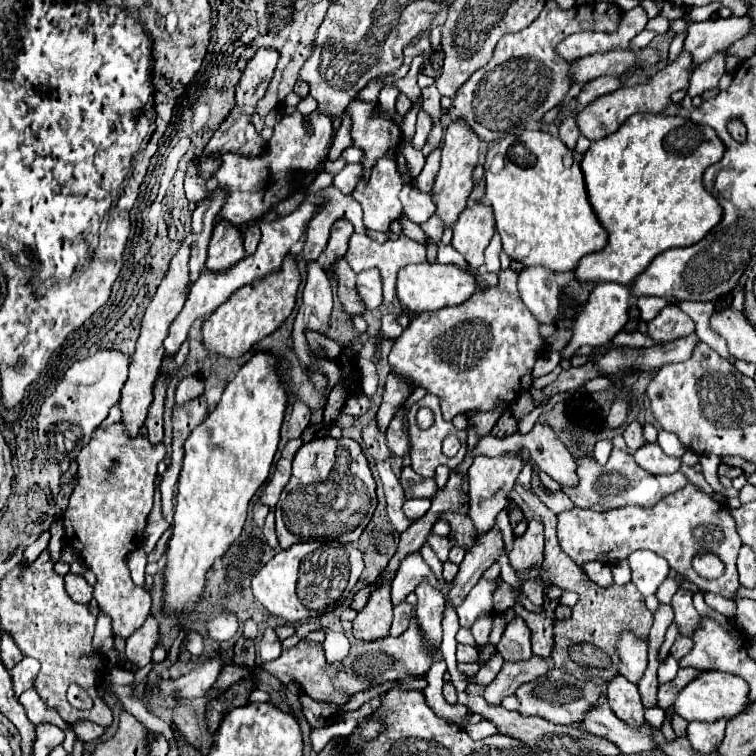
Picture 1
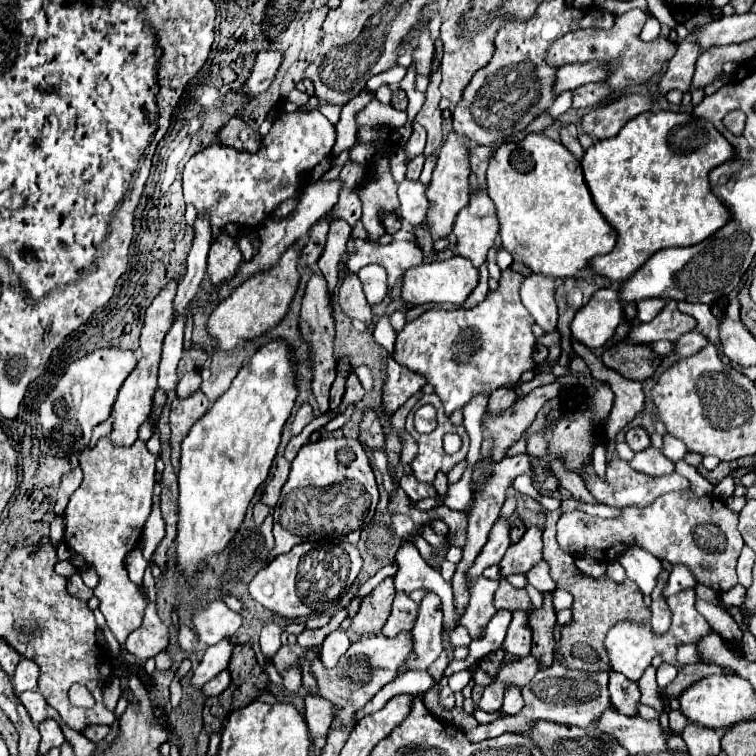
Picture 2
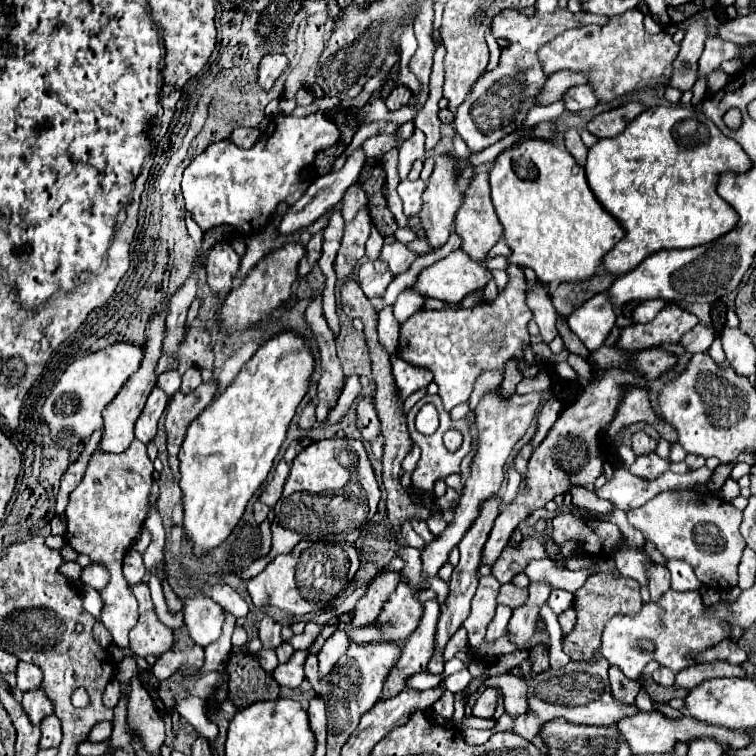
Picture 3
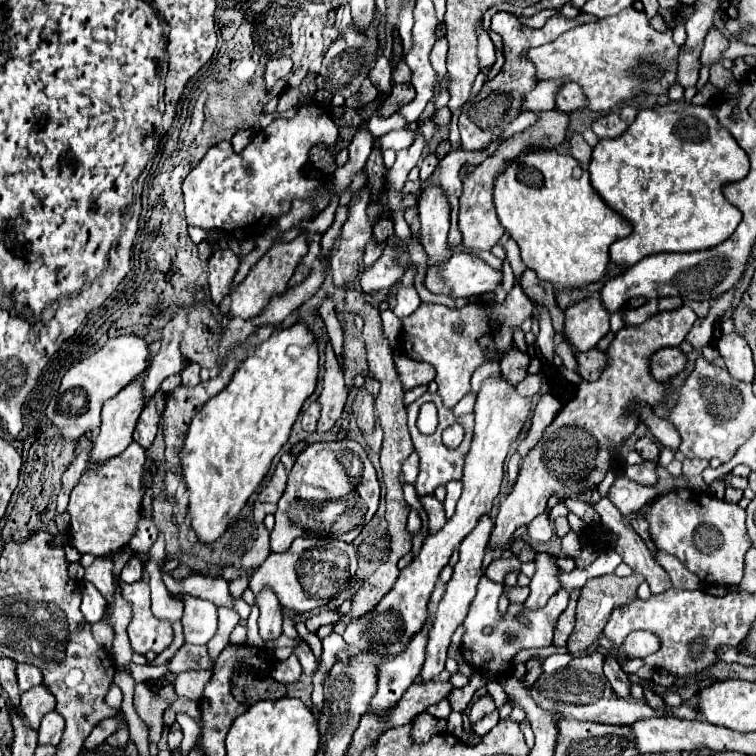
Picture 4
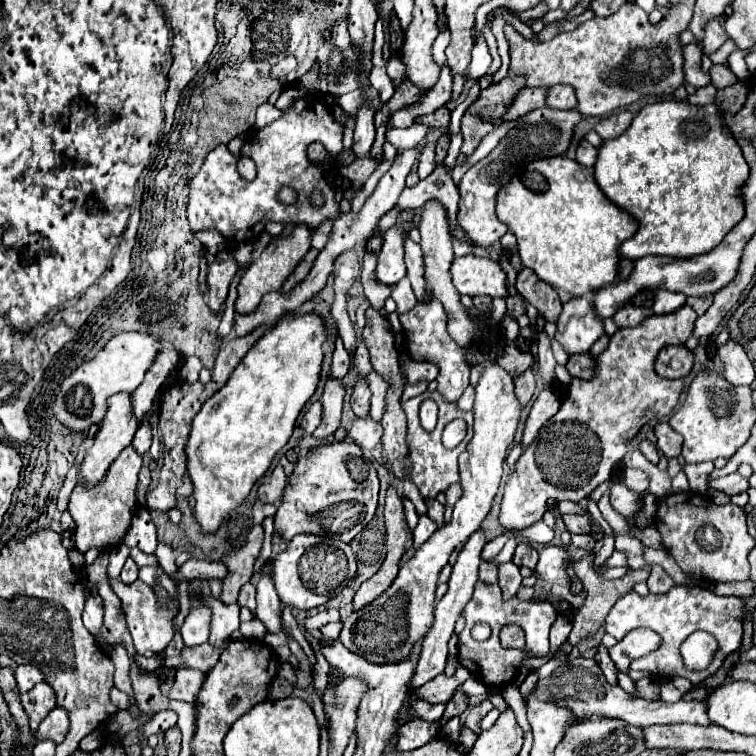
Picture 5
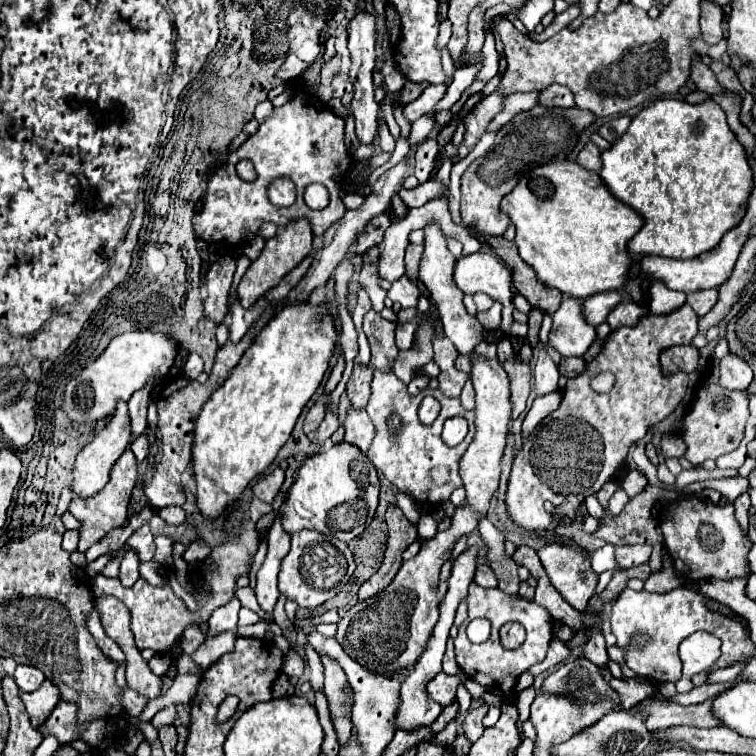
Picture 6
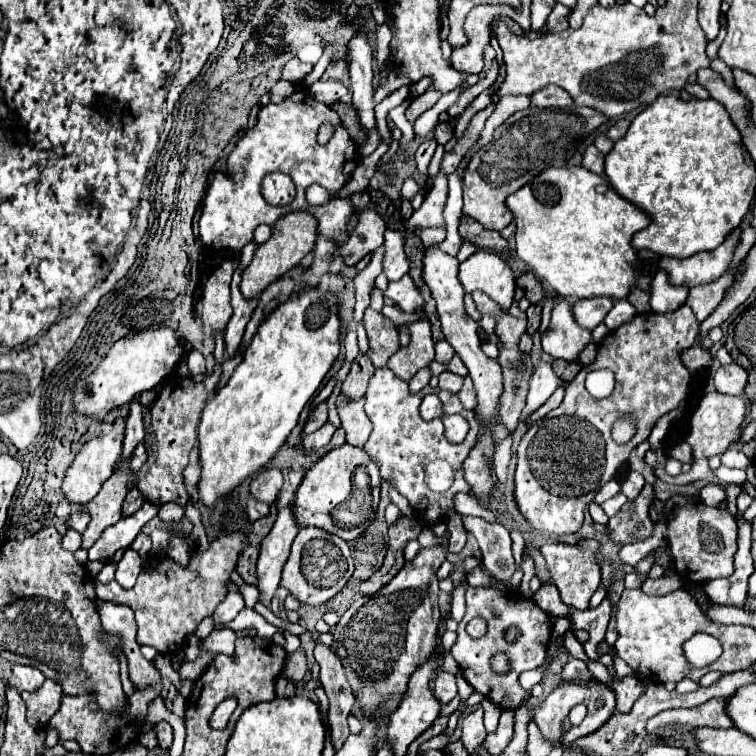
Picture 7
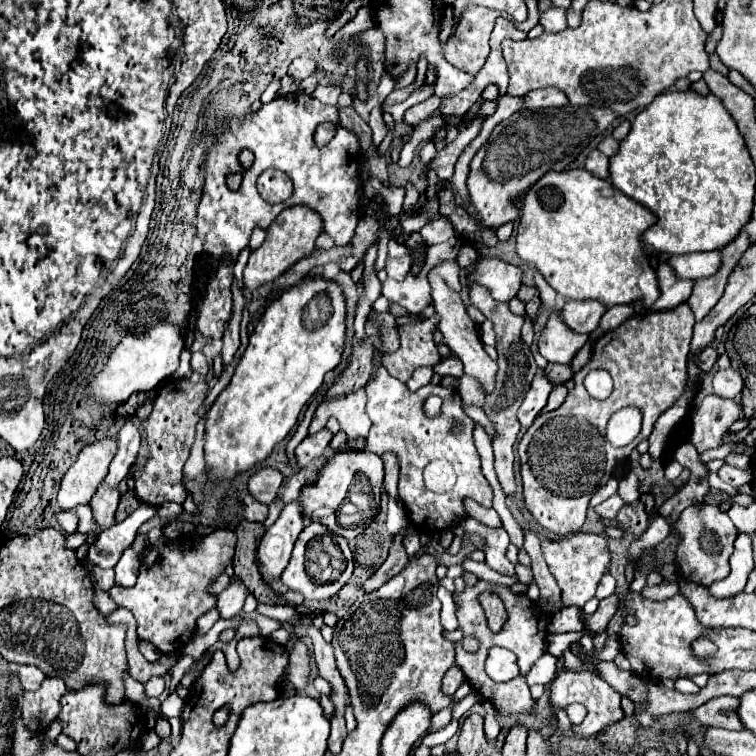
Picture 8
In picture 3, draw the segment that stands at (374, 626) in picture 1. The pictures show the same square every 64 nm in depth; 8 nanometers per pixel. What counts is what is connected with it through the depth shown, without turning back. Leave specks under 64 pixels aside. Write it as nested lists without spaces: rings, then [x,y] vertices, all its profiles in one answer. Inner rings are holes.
[[[386,572],[386,574],[380,574],[378,578],[374,578],[370,588],[366,590],[366,594],[358,600],[358,604],[354,608],[354,618],[350,624],[354,628],[364,628],[364,626],[376,624],[384,610],[384,604],[388,602],[390,594],[398,586],[398,580],[400,580],[398,572]]]

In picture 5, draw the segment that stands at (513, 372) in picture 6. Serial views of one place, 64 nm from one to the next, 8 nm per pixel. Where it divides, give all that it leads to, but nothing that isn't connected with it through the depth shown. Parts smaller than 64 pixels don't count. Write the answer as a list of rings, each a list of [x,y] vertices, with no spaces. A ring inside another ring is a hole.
[[[526,370],[524,374],[516,376],[516,378],[514,378],[514,384],[516,384],[516,390],[514,390],[516,396],[522,400],[522,404],[526,404],[526,402],[532,398],[534,388],[536,388],[536,380],[534,380],[532,370]]]

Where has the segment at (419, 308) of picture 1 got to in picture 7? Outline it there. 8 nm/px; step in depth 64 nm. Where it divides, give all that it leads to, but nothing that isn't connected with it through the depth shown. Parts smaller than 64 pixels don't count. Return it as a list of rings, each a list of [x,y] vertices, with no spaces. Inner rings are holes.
[[[478,250],[476,254],[472,254],[460,264],[458,278],[468,294],[472,294],[474,290],[482,290],[494,302],[498,302],[504,312],[510,310],[516,278],[512,268],[496,252]]]

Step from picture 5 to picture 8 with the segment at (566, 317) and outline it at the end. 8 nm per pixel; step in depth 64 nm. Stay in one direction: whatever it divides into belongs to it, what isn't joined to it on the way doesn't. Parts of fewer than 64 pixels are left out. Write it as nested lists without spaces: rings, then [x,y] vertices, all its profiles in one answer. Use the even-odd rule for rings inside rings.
[[[554,310],[546,322],[546,328],[540,334],[538,346],[540,354],[548,362],[570,364],[576,352],[588,342],[588,334],[574,332],[560,316],[560,310]]]

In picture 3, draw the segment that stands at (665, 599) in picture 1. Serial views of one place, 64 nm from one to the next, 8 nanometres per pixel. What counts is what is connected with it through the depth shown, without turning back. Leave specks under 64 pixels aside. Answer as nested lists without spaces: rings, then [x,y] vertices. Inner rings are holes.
[[[668,560],[666,568],[672,574],[672,590],[698,590],[702,584],[696,580],[696,574],[692,572],[690,564],[682,560]]]

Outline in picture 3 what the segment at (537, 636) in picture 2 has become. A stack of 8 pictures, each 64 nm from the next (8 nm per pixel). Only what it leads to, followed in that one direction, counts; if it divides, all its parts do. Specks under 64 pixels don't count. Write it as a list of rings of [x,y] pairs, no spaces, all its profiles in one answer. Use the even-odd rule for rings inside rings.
[[[536,644],[534,648],[530,648],[530,660],[532,660],[532,668],[534,674],[548,670],[550,668],[550,658],[548,658],[548,644]]]

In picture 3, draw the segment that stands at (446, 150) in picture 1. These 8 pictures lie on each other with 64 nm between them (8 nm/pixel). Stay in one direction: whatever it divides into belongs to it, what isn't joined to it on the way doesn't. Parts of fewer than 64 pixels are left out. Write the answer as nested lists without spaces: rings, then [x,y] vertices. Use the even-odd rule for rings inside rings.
[[[446,152],[446,154],[436,158],[434,172],[428,180],[428,186],[426,186],[424,194],[422,194],[424,206],[422,206],[422,212],[420,212],[422,228],[426,230],[426,240],[432,248],[444,246],[444,242],[452,234],[454,216],[456,216],[460,204],[464,202],[464,186],[460,184],[460,178],[462,178],[462,168],[458,168],[458,158],[452,152]]]

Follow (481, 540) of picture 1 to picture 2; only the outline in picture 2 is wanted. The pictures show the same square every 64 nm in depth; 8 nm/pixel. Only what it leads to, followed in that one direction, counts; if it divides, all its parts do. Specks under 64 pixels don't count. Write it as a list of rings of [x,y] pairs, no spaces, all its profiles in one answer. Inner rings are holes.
[[[502,518],[496,520],[496,524],[492,526],[490,530],[490,536],[488,536],[488,542],[482,546],[480,554],[476,556],[476,560],[472,562],[472,566],[468,568],[466,572],[466,578],[470,582],[474,582],[478,576],[482,576],[482,572],[492,566],[492,564],[498,564],[502,560],[502,556],[506,554],[510,546],[510,524],[504,522]]]

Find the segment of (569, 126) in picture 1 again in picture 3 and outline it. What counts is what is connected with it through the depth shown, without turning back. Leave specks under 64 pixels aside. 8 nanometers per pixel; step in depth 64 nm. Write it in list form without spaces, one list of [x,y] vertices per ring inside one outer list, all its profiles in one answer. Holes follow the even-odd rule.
[[[570,128],[570,130],[566,130],[566,132],[564,132],[564,144],[566,144],[568,152],[570,152],[570,154],[572,154],[572,156],[578,160],[578,164],[580,164],[580,166],[584,166],[588,148],[582,144],[580,134],[578,134],[574,128]]]

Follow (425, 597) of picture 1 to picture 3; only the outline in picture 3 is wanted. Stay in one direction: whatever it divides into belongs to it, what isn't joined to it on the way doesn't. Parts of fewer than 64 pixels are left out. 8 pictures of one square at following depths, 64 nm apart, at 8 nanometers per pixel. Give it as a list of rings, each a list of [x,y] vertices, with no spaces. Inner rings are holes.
[[[438,600],[424,602],[424,614],[420,618],[420,624],[408,636],[398,664],[390,670],[386,688],[382,690],[382,698],[390,698],[390,696],[396,696],[398,692],[402,692],[404,680],[410,674],[426,672],[428,662],[434,656],[434,648],[436,648],[438,618],[440,618],[440,602]]]

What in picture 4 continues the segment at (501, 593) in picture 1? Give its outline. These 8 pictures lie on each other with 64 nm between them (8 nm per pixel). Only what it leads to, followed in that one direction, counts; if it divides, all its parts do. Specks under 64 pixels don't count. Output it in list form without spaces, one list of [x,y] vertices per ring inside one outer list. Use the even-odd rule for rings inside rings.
[[[514,586],[511,588],[504,588],[504,594],[508,596],[508,600],[510,600],[510,604],[522,604],[526,601],[530,594],[529,588],[518,588],[520,586]]]

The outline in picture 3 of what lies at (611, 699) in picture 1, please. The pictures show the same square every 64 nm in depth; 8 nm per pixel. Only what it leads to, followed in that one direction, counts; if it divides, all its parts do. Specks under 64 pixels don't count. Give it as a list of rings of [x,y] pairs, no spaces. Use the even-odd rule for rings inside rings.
[[[610,666],[610,686],[612,686],[612,696],[622,702],[622,704],[634,704],[638,692],[640,692],[640,682],[634,682],[634,680],[628,680],[618,668]]]

